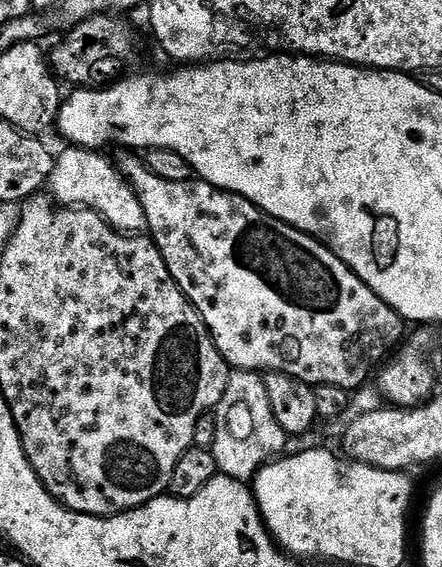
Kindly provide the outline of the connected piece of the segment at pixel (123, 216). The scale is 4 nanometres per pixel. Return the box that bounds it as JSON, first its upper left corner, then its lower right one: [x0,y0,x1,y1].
[50,148,147,236]

